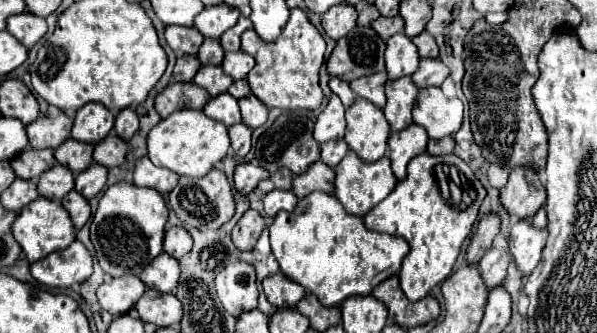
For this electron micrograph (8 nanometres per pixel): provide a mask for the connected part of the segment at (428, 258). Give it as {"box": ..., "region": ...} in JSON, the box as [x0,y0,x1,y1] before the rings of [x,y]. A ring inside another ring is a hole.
{"box":[364,153,486,301],"region":[[[422,153],[410,161],[408,177],[398,181],[394,191],[364,215],[364,225],[370,231],[390,233],[410,243],[410,253],[400,269],[400,287],[410,301],[420,301],[430,293],[434,285],[442,283],[452,273],[462,243],[478,219],[478,209],[484,197],[486,189],[462,159],[456,155],[434,157]],[[450,183],[460,187],[458,197],[452,193]]]}

